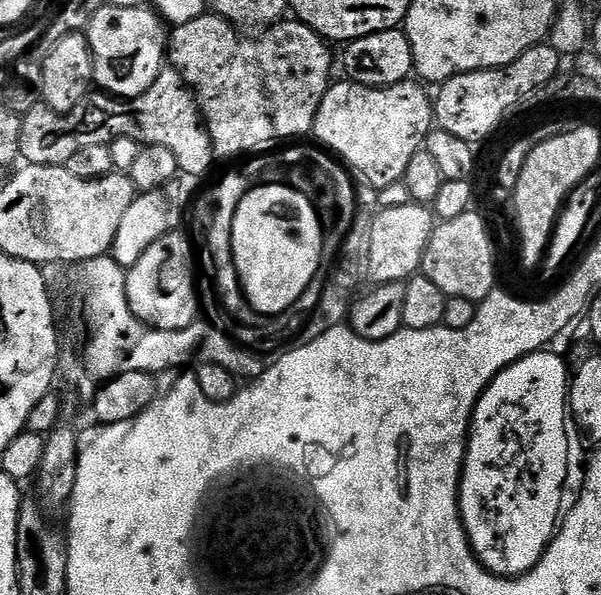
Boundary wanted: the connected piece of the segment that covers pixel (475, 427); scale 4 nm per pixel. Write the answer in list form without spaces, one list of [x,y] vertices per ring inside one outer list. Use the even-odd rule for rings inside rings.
[[[546,353],[540,357],[532,357],[524,361],[522,365],[514,367],[512,371],[503,371],[488,385],[487,391],[479,399],[476,409],[472,415],[472,427],[469,430],[468,450],[465,453],[464,473],[460,482],[460,516],[463,519],[464,529],[467,531],[468,541],[472,545],[473,552],[479,558],[480,564],[489,572],[497,575],[499,571],[504,571],[504,576],[513,576],[518,571],[530,567],[536,557],[540,555],[552,523],[554,523],[554,513],[558,505],[558,495],[560,495],[560,485],[564,479],[565,466],[565,438],[563,426],[563,406],[564,406],[564,368],[560,361]]]

